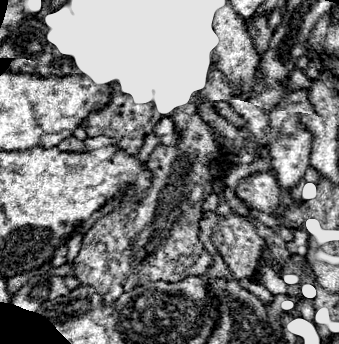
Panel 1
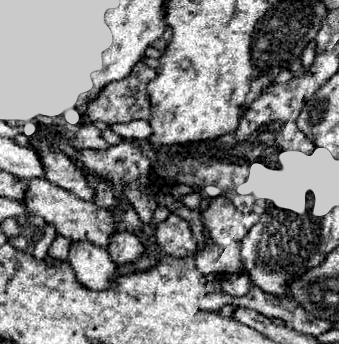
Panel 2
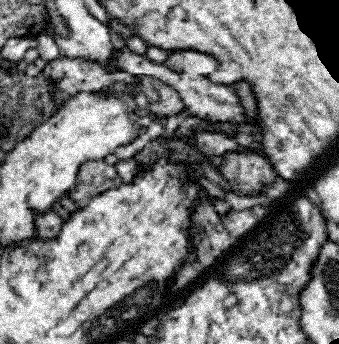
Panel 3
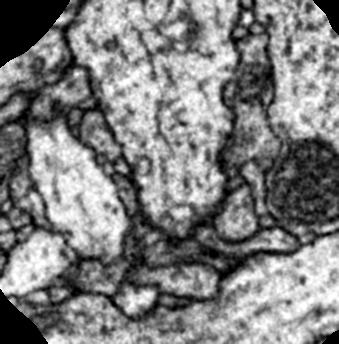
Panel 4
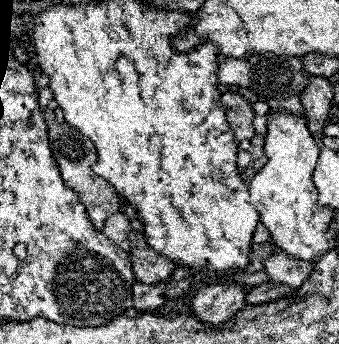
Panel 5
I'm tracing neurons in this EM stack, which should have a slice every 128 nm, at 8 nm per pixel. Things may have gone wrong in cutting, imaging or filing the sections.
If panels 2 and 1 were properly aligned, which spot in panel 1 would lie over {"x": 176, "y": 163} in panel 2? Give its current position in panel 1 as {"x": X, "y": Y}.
{"x": 184, "y": 173}

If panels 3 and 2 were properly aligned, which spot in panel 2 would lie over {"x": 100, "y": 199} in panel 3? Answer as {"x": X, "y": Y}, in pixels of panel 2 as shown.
{"x": 149, "y": 91}

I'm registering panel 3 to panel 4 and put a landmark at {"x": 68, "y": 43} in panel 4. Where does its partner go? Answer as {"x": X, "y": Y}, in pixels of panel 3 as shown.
{"x": 14, "y": 248}

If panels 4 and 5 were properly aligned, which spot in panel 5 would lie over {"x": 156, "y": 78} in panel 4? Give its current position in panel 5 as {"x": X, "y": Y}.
{"x": 158, "y": 100}

